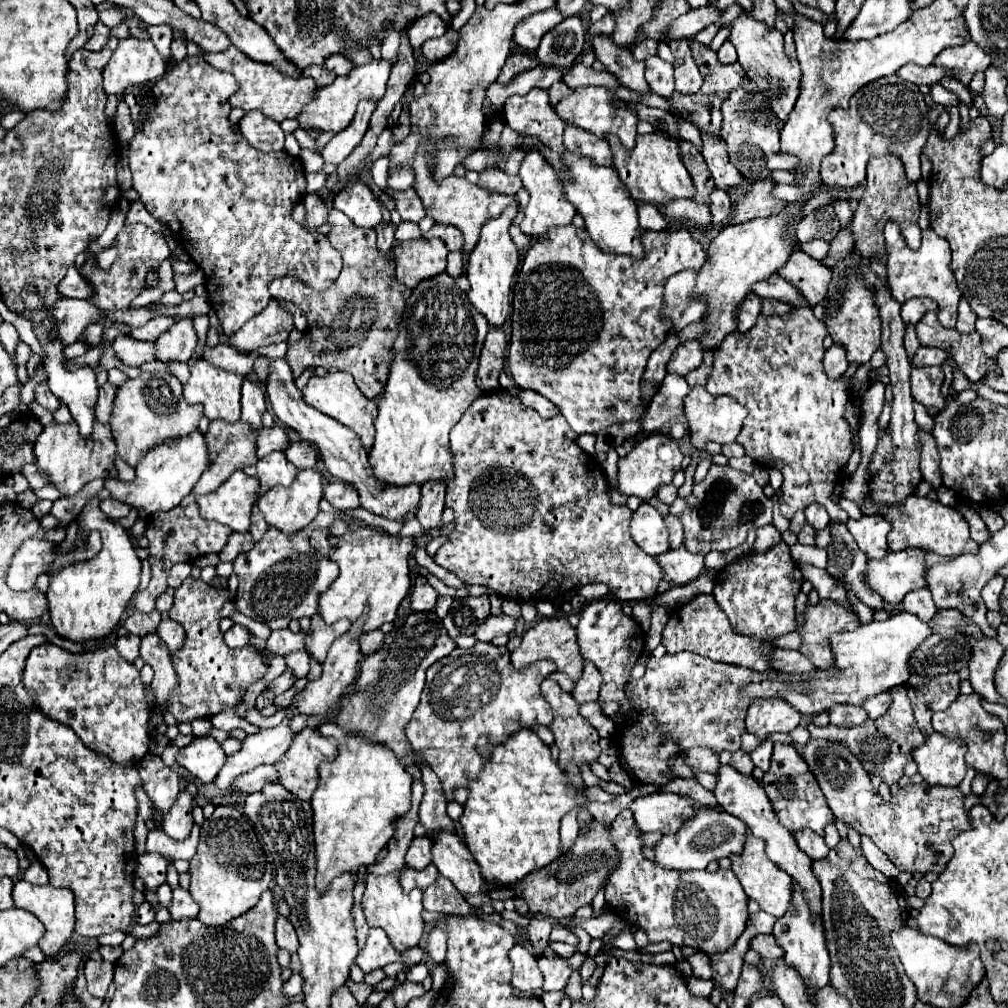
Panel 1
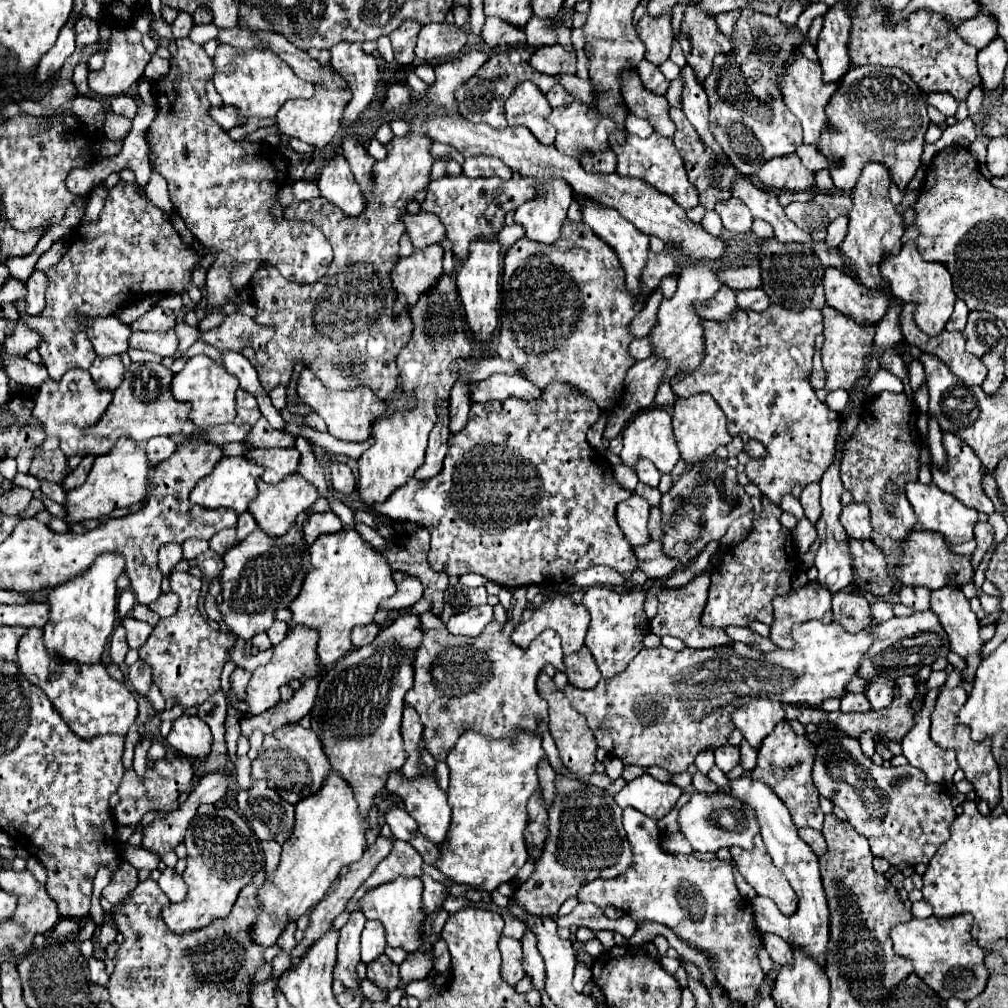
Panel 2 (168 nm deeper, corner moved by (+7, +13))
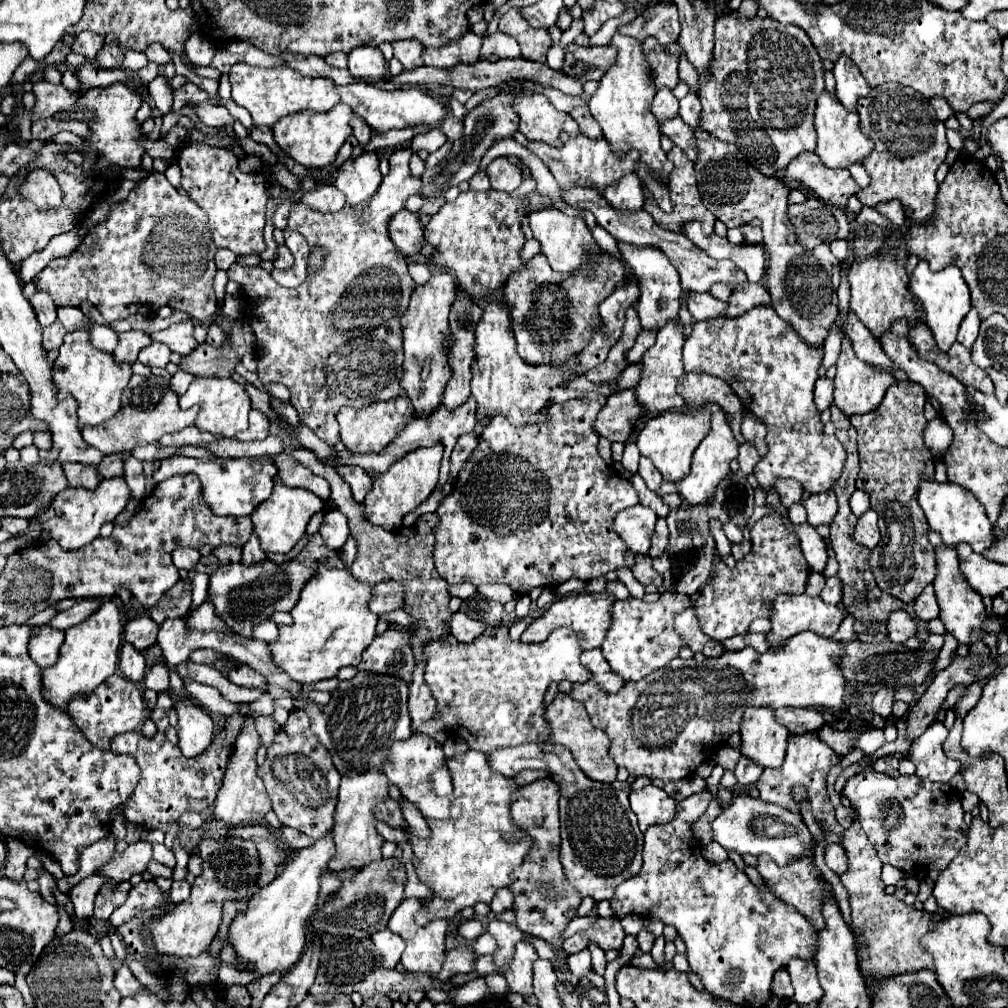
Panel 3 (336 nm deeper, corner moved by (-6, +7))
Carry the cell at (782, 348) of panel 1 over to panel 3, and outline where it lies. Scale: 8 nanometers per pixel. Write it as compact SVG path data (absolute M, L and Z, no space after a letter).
M758 306L738 318L716 318L706 322L696 322L692 334L684 344L684 368L686 372L718 376L742 398L742 404L766 426L766 444L768 454L754 466L754 476L764 490L774 490L778 478L792 478L802 484L804 490L816 494L826 492L840 478L844 470L846 452L836 434L824 434L824 424L820 412L814 404L814 382L818 380L818 368L822 366L824 350L810 348L804 344L796 330L776 316L772 306Z

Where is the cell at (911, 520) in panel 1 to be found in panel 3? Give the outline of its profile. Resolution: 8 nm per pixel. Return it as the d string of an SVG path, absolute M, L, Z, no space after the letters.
M924 482L924 484L920 484L918 502L920 502L920 508L924 510L924 516L930 524L930 528L942 536L942 542L946 546L966 542L972 546L974 552L982 552L984 548L988 548L992 544L992 540L994 540L992 524L986 518L984 506L972 496L972 492L968 492L956 484L950 484L950 482L946 482L946 484Z

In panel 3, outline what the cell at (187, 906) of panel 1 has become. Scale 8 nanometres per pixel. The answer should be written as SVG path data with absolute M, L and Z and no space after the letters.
M180 880L180 882L172 882L172 888L170 888L170 898L172 898L172 902L174 904L178 904L178 902L184 902L184 900L188 900L188 896L190 896L190 884L186 882L186 880Z

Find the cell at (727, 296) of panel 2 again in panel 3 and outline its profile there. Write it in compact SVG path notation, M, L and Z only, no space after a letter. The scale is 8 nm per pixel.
M692 292L684 300L686 300L686 306L688 306L694 322L702 322L702 320L712 320L712 318L724 316L724 312L728 308L728 302L716 300L708 292L704 292L704 294Z

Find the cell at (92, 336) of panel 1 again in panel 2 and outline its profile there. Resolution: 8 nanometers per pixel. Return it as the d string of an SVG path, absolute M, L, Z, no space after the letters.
M119 182L113 190L109 190L105 198L105 206L99 212L99 218L95 222L81 222L75 230L75 238L69 240L69 248L63 254L63 258L49 270L45 270L49 278L47 286L47 306L43 314L27 318L27 326L35 330L41 336L41 344L37 346L37 352L43 358L45 368L49 370L51 378L61 378L67 370L79 366L83 370L89 370L95 360L95 350L91 342L87 340L85 326L79 326L75 322L75 312L85 314L87 318L97 316L113 316L125 306L131 306L141 300L145 294L185 294L187 282L191 280L193 268L199 264L197 252L187 246L177 230L171 226L171 216L163 212L161 208L153 206L141 192L141 186L137 182Z

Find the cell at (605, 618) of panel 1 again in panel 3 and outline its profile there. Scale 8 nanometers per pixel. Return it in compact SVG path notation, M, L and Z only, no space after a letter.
M662 592L660 600L654 604L646 604L644 600L636 598L616 600L612 604L612 622L602 642L602 654L608 660L610 668L626 682L640 680L652 674L654 670L664 668L670 660L678 656L680 648L684 646L682 638L672 626L672 620L688 606L690 598L680 592Z

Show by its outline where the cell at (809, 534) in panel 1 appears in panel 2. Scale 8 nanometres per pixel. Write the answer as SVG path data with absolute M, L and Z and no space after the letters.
M785 494L785 496L781 498L779 506L781 506L783 512L789 512L789 514L793 514L793 516L797 516L797 518L803 518L803 508L801 508L799 500L797 500L793 494Z

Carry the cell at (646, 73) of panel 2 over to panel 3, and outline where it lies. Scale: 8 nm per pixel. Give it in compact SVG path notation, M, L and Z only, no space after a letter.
M660 88L652 102L652 114L658 122L664 122L678 114L678 98L672 94L670 88Z

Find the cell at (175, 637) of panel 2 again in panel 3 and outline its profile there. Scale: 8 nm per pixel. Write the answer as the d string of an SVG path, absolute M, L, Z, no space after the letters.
M208 598L186 616L186 628L188 632L232 632L224 622L218 620L214 604Z

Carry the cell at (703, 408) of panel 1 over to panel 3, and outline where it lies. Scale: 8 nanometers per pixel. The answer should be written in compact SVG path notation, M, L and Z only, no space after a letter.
M708 402L704 406L710 416L712 416L712 428L708 432L708 436L700 442L700 446L694 450L694 458L692 458L692 468L690 468L690 474L684 476L680 482L678 482L678 494L688 502L688 504L704 504L708 498L714 496L714 490L718 486L718 482L730 472L730 462L738 456L738 440L736 436L732 434L724 414L722 414L722 408L718 404L712 404Z

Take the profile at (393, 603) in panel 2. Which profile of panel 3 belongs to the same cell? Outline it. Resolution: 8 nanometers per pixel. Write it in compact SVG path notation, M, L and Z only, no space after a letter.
M380 582L380 590L374 592L376 596L370 600L370 610L374 614L388 614L394 610L404 608L404 584L402 582Z

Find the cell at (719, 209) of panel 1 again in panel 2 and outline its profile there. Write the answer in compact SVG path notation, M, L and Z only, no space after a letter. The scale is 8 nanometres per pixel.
M737 198L731 200L723 200L715 206L715 212L721 216L723 226L735 234L745 234L751 232L751 212L747 210L747 206L743 202L739 202Z

